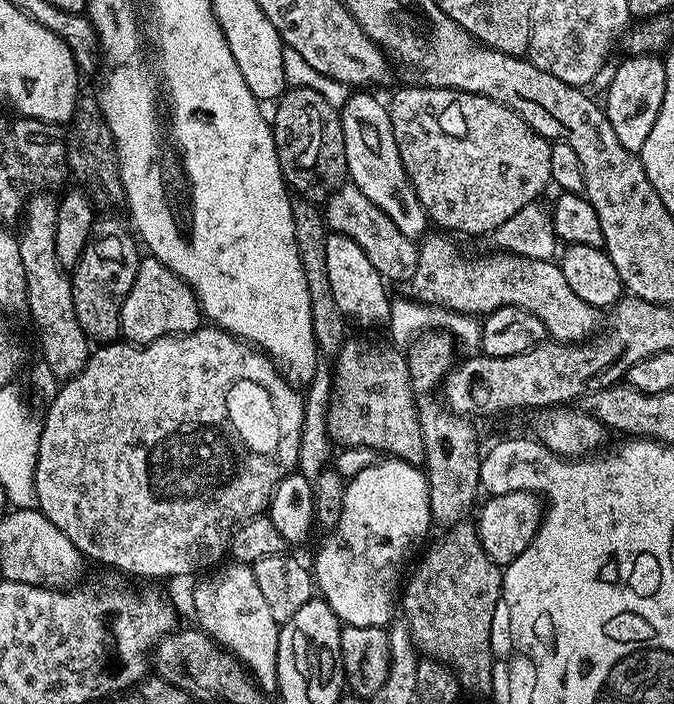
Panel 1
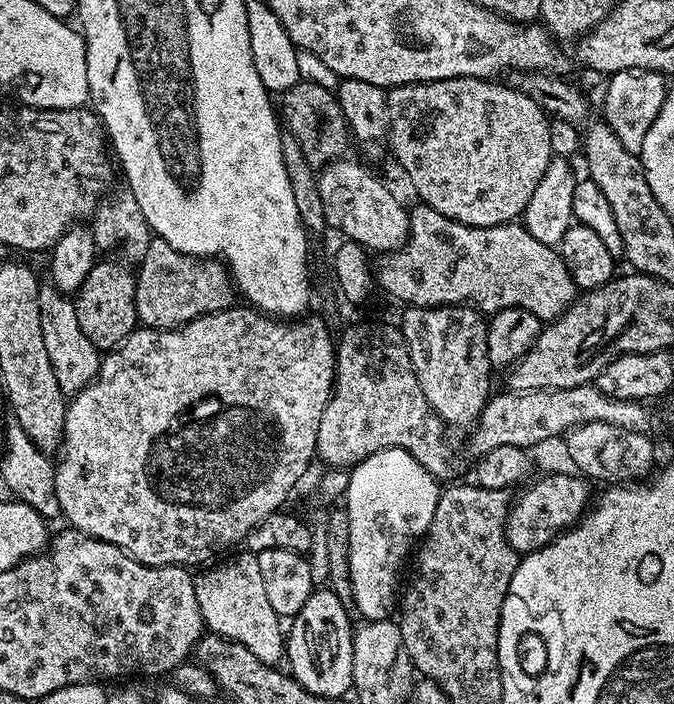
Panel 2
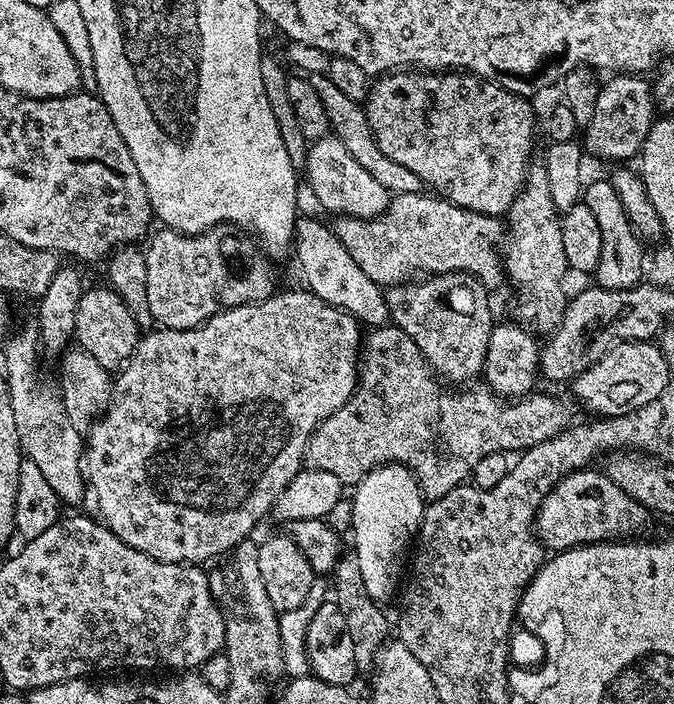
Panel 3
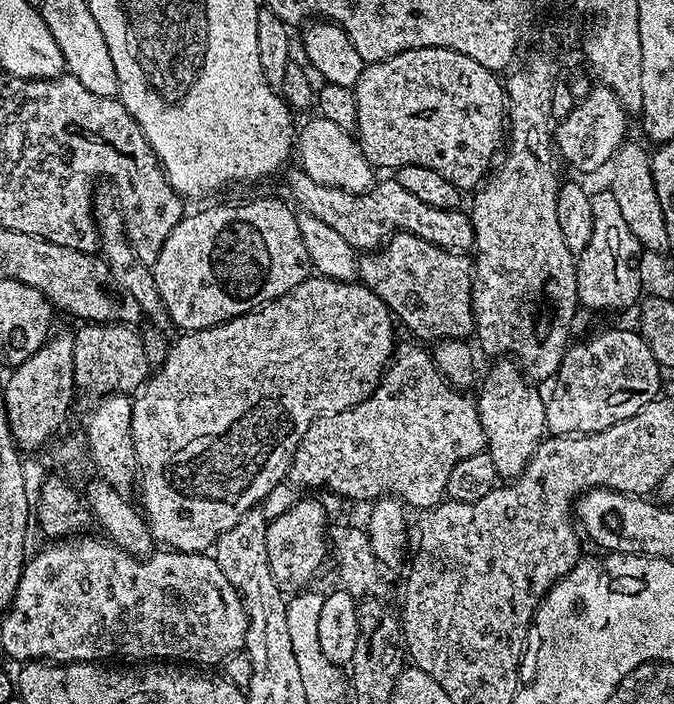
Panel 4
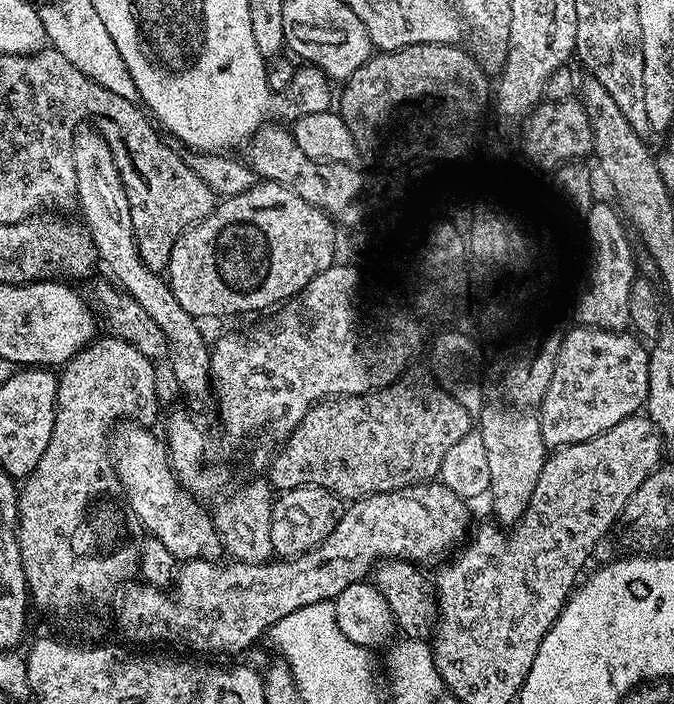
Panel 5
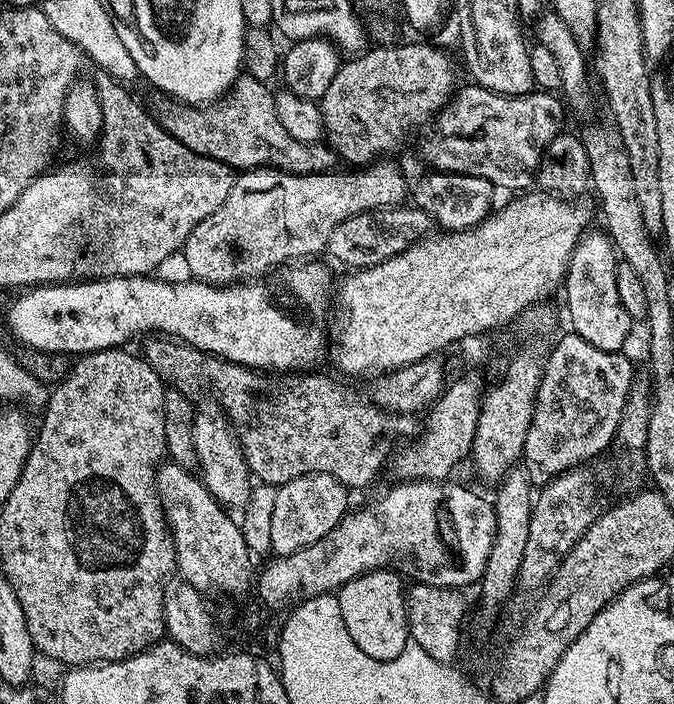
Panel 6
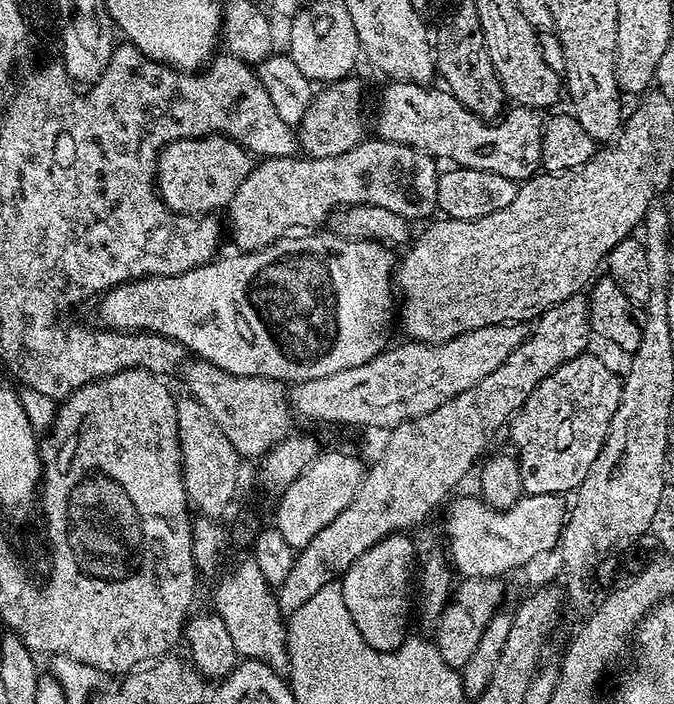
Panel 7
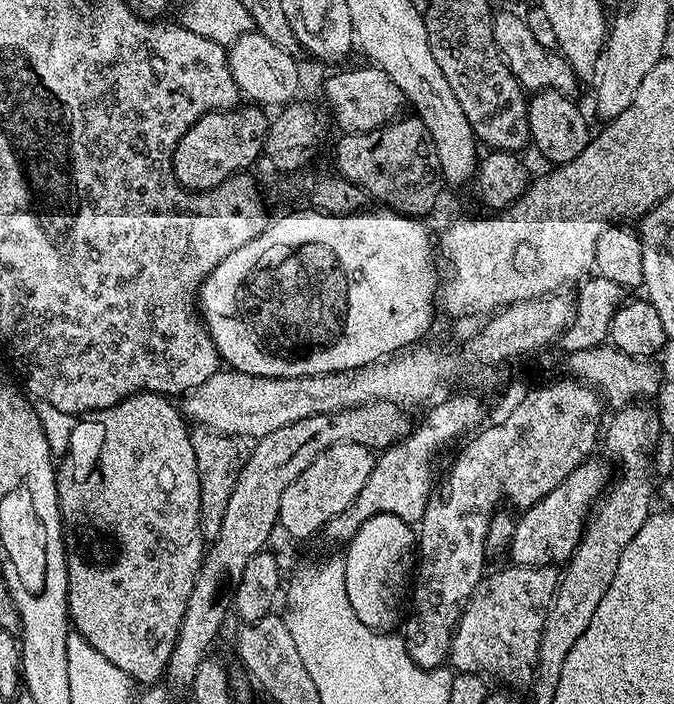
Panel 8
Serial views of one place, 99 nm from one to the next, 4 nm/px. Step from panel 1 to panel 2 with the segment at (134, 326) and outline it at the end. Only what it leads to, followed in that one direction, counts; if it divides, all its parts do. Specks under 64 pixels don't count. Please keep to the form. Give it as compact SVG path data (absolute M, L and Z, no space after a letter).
M159 238L150 240L149 249L139 260L135 277L136 318L145 328L179 328L181 324L188 324L210 312L220 312L233 303L232 278L219 259L183 256Z

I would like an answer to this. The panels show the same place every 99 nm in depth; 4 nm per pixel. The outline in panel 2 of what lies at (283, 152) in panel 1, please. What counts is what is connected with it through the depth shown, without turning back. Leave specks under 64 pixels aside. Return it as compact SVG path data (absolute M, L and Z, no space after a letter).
M301 79L300 83L283 93L282 100L284 105L279 105L278 112L283 127L294 134L294 138L298 138L298 146L302 146L302 154L306 154L306 162L312 169L319 170L347 153L344 151L350 145L350 133L340 103L336 101L335 91L316 85L308 79Z

